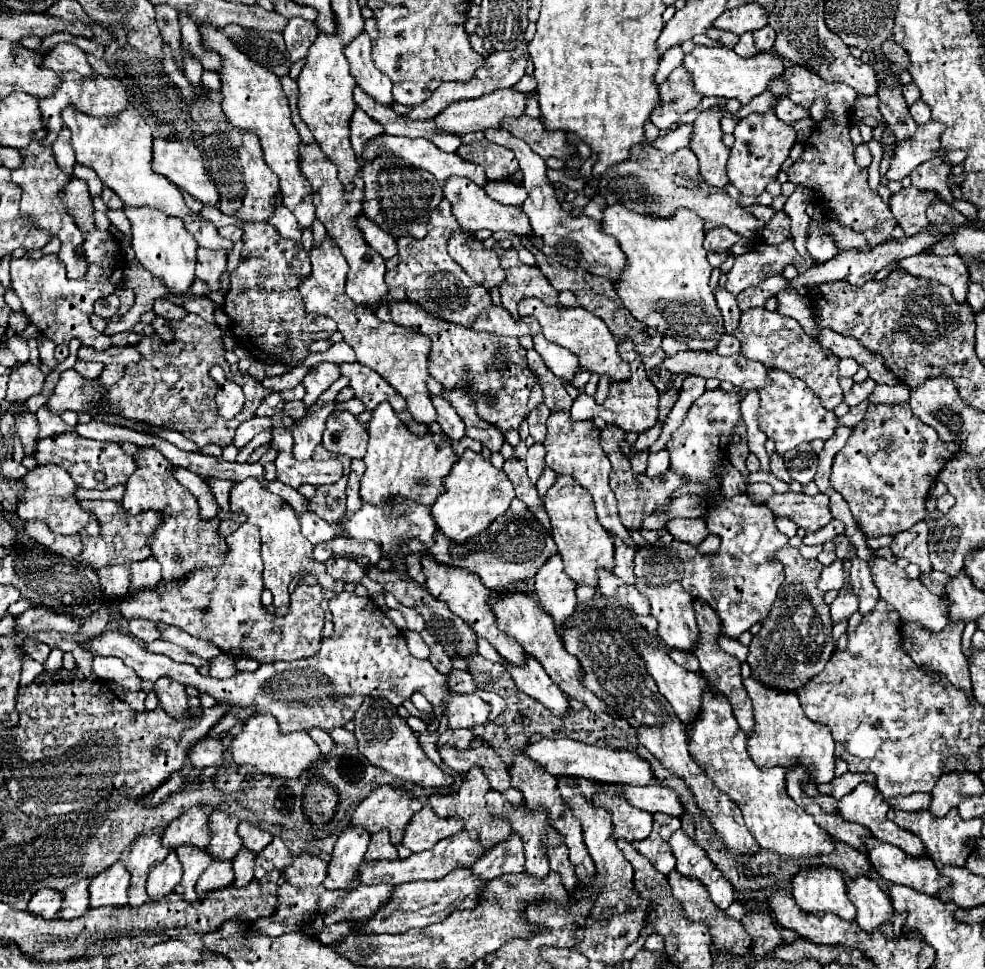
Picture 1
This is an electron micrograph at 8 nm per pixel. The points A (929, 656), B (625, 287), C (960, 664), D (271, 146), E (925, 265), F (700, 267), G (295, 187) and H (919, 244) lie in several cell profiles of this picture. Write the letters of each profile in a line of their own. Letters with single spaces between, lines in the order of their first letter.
A C
B F
D G
E
H

